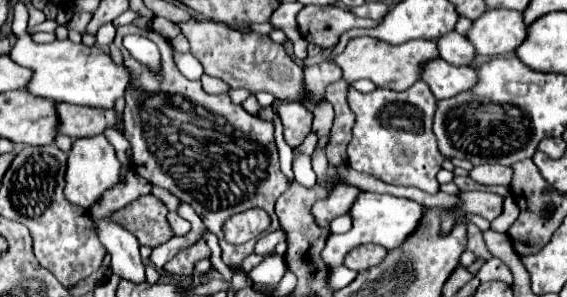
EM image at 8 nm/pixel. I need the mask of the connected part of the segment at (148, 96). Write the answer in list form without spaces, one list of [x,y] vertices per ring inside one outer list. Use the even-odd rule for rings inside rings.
[[[137,26],[117,28],[115,46],[123,52],[125,66],[131,72],[131,88],[125,92],[125,138],[133,148],[131,168],[153,186],[161,186],[175,194],[181,202],[193,206],[203,224],[219,238],[221,258],[237,270],[253,252],[255,240],[241,246],[227,244],[221,232],[223,222],[235,212],[263,208],[271,216],[267,232],[279,228],[273,212],[275,200],[289,188],[289,180],[279,170],[279,154],[273,136],[273,122],[251,116],[231,102],[227,94],[207,94],[199,80],[187,80],[175,66],[171,44],[155,32],[145,32]],[[125,34],[143,34],[159,46],[165,62],[165,82],[155,82],[155,76],[135,62],[121,46]]]

